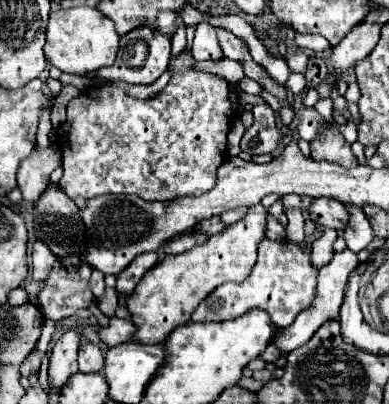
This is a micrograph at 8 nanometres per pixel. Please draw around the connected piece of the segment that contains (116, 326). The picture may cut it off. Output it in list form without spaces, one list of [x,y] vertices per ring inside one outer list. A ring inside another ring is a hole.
[[[110,316],[108,326],[102,326],[102,328],[98,330],[98,338],[112,348],[112,346],[116,346],[116,344],[128,342],[128,340],[134,336],[134,328],[136,328],[136,326],[134,326],[131,321],[120,320],[120,318]]]

